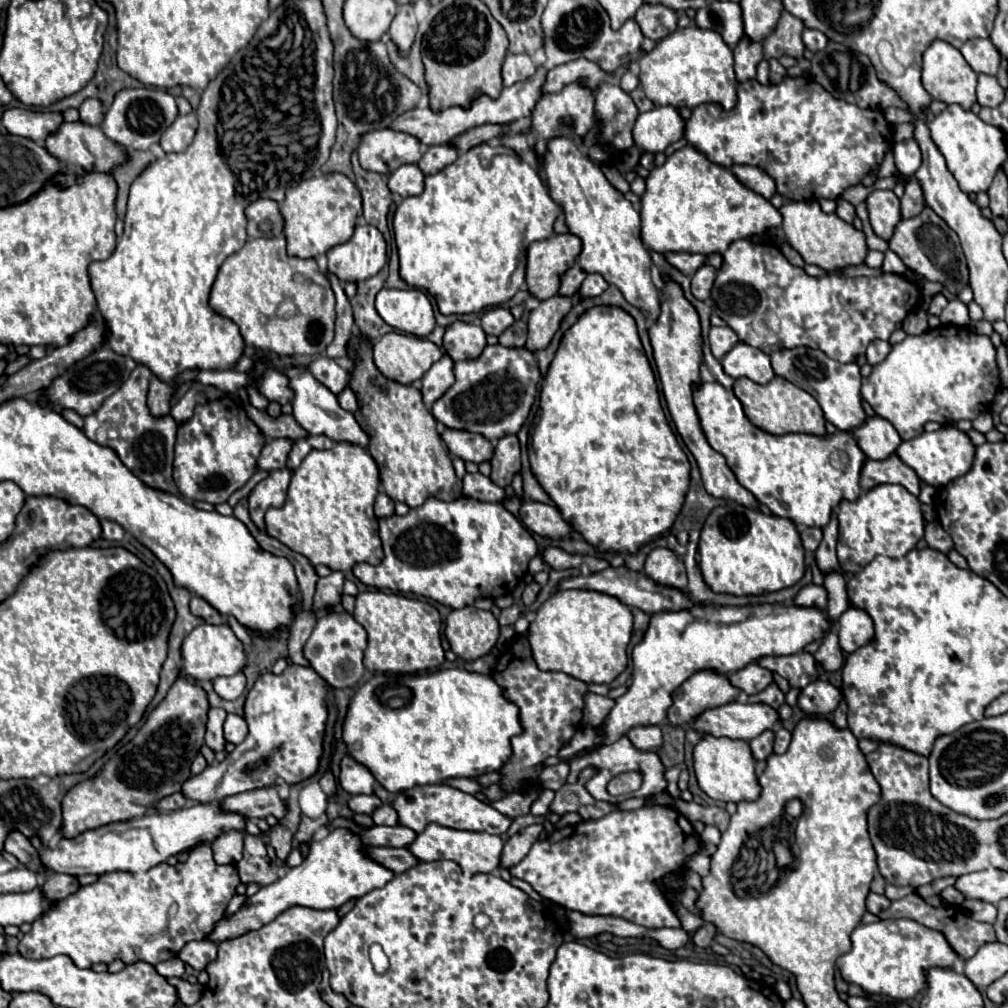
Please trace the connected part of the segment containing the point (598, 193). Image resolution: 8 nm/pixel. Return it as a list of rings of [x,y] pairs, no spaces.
[[[570,137],[550,139],[548,141],[548,153],[544,155],[542,165],[546,171],[550,195],[562,207],[570,233],[574,233],[582,239],[582,253],[578,257],[580,269],[584,273],[600,273],[610,285],[616,285],[620,289],[620,293],[624,295],[624,299],[630,305],[634,305],[642,313],[646,313],[650,321],[656,321],[660,315],[660,293],[654,287],[652,277],[650,277],[650,269],[652,269],[650,253],[640,241],[640,233],[638,233],[640,231],[640,215],[638,215],[638,211],[632,207],[630,201],[624,199],[624,195],[618,189],[614,189],[608,183],[608,179],[600,171],[600,167],[594,165],[594,161],[590,161],[590,157],[580,153],[578,145]]]

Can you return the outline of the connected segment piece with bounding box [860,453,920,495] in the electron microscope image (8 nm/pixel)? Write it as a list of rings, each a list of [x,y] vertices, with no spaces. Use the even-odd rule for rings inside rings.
[[[892,453],[882,461],[874,459],[864,461],[860,471],[860,489],[866,493],[880,483],[902,485],[912,495],[918,495],[920,491],[920,479],[916,479],[916,473],[910,467],[904,467],[904,463],[900,463],[900,457],[896,453]]]

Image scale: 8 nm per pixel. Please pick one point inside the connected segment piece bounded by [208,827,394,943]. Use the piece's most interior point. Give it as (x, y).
(336, 871)

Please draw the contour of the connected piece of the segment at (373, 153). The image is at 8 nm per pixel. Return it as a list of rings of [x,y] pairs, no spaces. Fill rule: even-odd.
[[[388,129],[364,135],[358,155],[360,165],[376,173],[392,173],[400,165],[418,163],[422,159],[420,141],[414,135]]]

